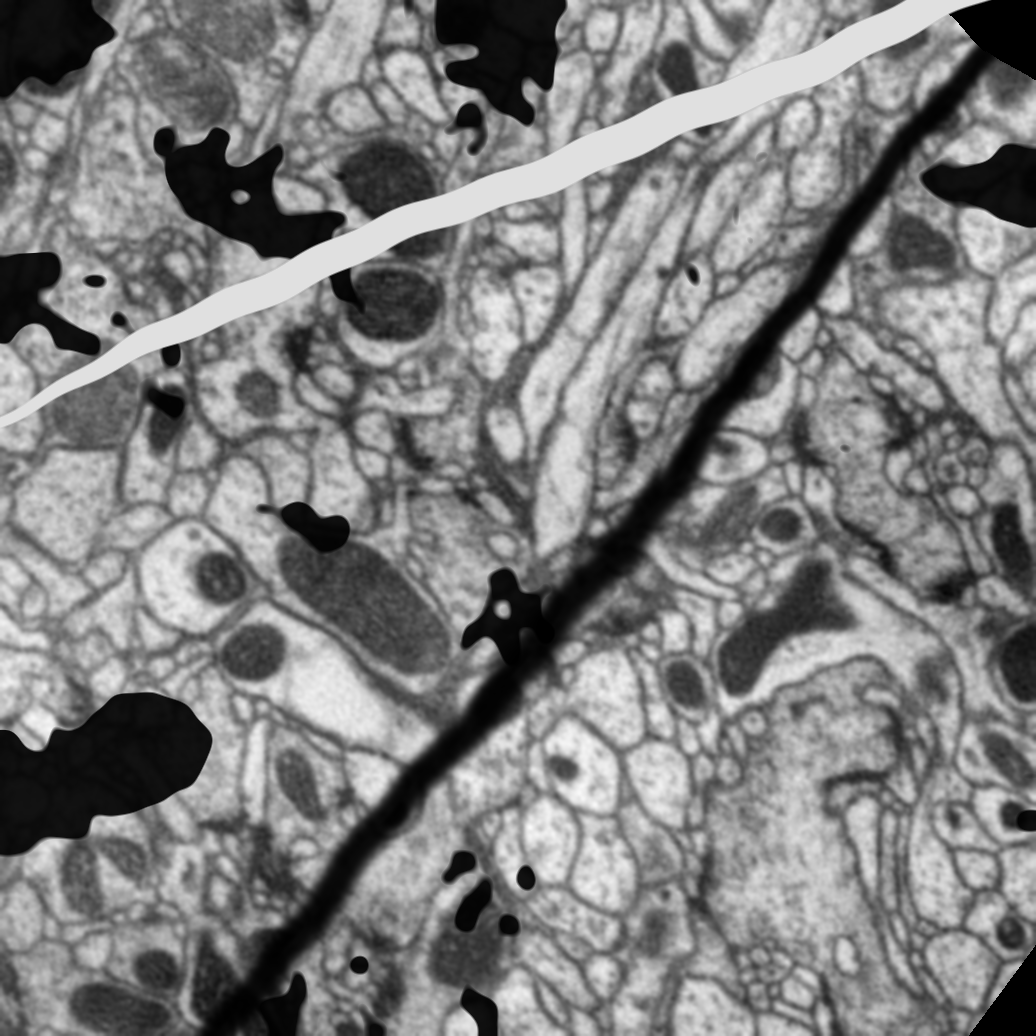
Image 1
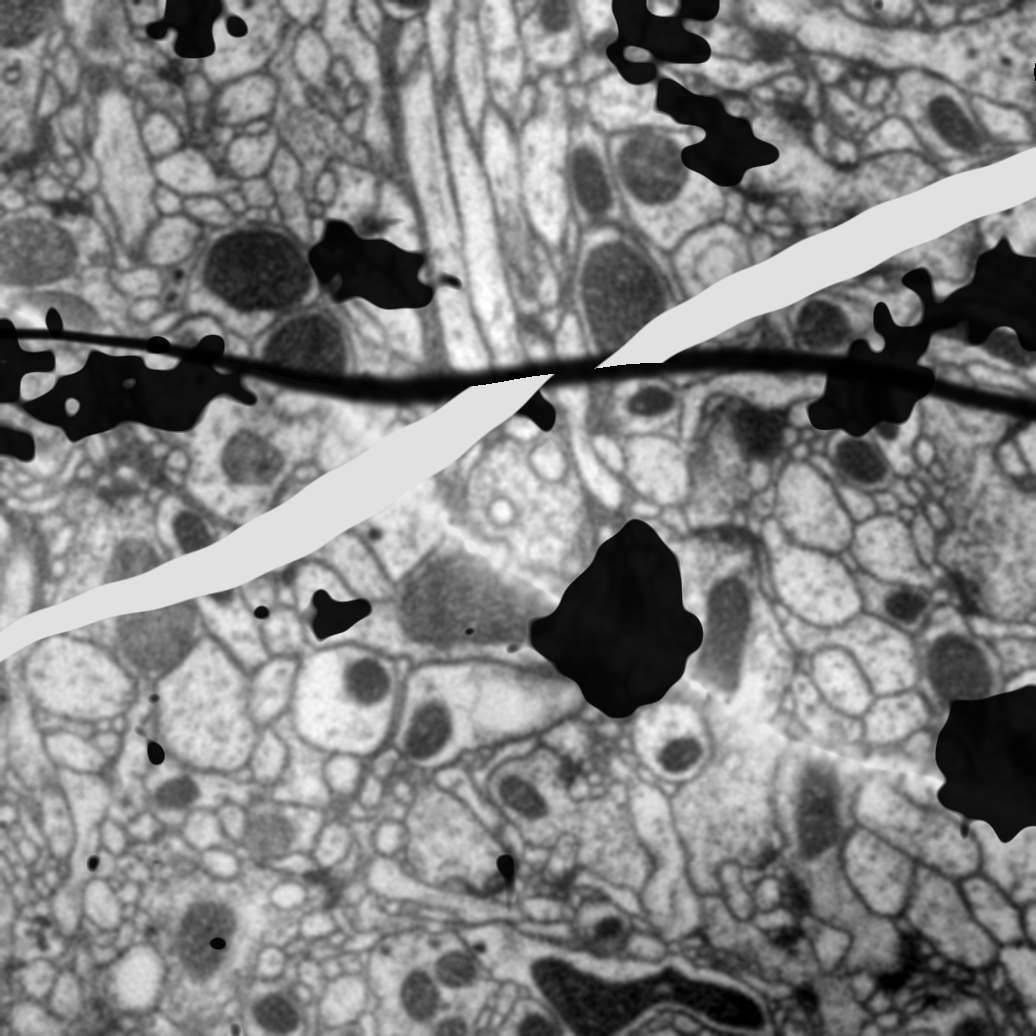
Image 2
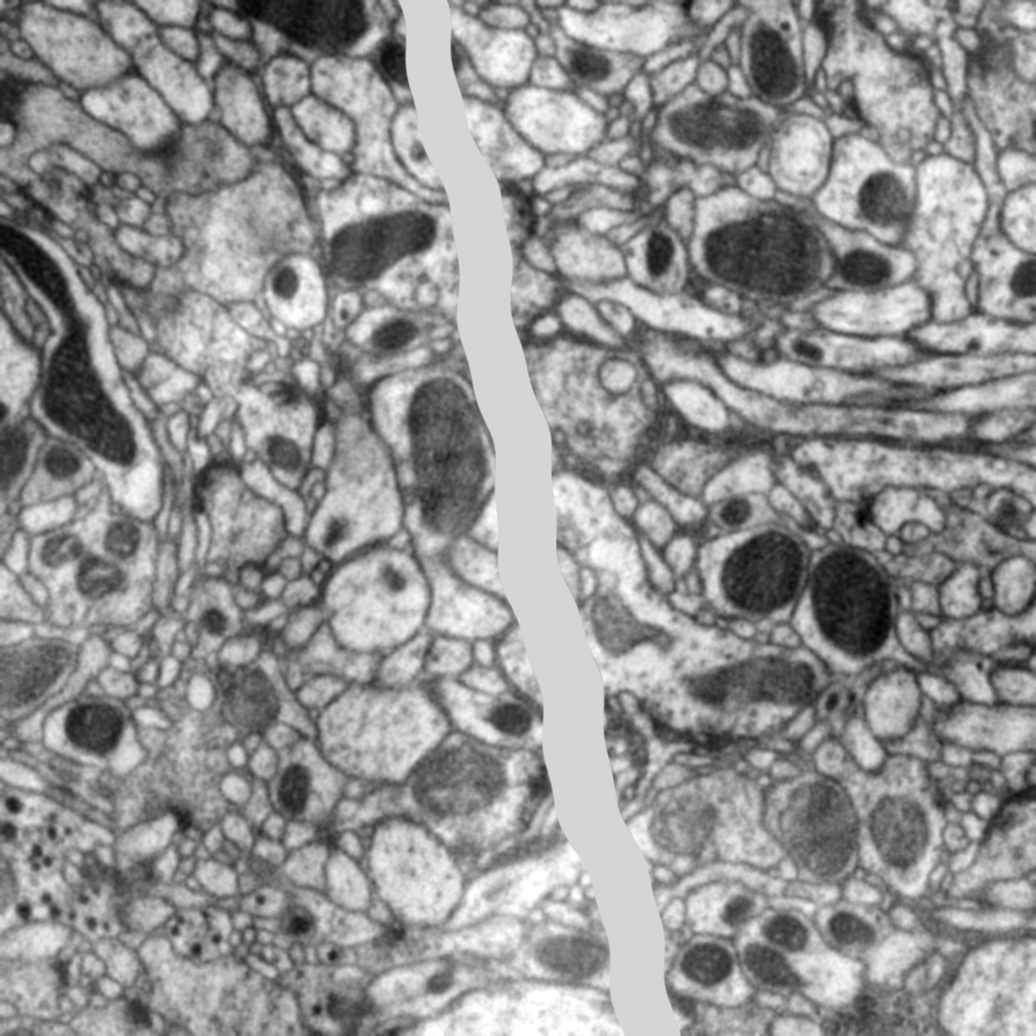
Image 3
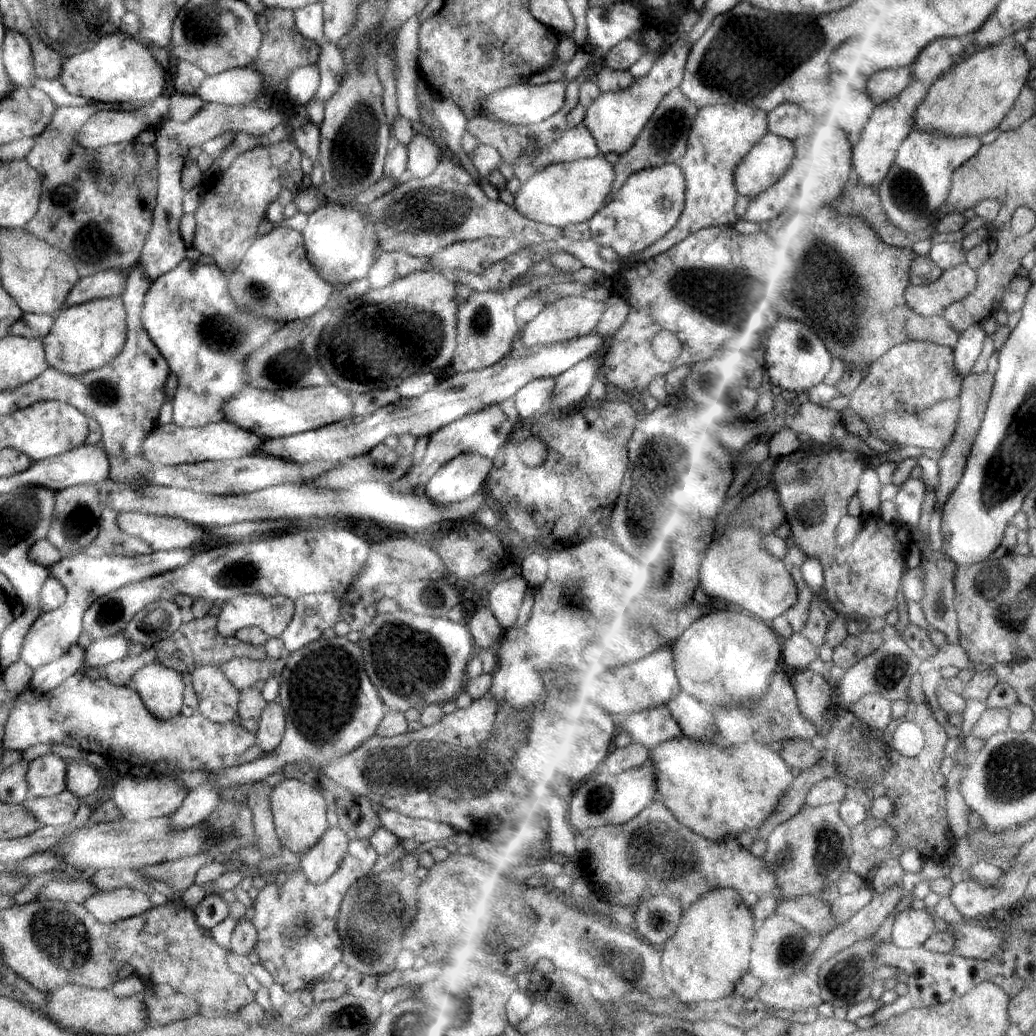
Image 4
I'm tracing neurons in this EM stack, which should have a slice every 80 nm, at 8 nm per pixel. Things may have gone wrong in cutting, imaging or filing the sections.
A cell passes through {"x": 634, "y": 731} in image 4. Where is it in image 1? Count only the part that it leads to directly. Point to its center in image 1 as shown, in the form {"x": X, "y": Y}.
{"x": 188, "y": 492}

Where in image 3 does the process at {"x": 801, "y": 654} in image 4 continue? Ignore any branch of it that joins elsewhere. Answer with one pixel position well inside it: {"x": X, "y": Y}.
{"x": 302, "y": 592}

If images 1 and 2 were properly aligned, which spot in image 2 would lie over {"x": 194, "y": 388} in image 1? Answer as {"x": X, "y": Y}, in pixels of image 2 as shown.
{"x": 197, "y": 505}

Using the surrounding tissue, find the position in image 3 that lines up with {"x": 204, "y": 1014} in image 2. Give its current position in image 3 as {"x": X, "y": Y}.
{"x": 95, "y": 791}

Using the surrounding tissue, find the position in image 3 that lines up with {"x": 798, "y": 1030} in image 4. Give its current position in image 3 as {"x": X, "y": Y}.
{"x": 336, "y": 972}

